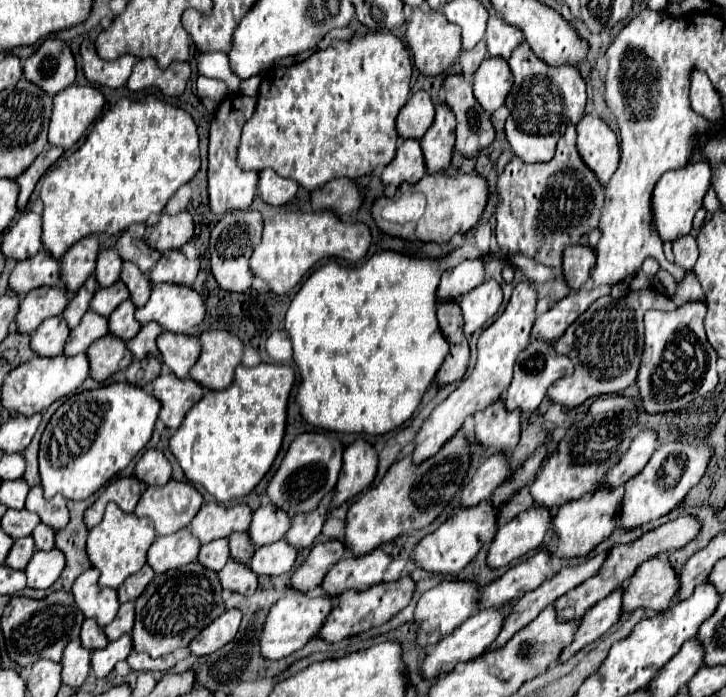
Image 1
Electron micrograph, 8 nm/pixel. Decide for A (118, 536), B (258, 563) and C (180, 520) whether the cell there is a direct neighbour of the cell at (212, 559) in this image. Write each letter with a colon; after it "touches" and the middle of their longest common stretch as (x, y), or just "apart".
A: apart
B: apart
C: apart

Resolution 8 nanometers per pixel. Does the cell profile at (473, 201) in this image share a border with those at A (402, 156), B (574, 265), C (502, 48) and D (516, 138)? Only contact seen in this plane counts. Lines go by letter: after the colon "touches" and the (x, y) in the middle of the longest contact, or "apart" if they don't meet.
A: touches (418, 181)
B: apart
C: apart
D: apart

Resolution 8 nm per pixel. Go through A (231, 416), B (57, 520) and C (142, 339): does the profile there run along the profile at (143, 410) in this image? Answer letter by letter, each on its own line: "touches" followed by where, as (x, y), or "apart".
A: apart
B: touches (54, 495)
C: apart

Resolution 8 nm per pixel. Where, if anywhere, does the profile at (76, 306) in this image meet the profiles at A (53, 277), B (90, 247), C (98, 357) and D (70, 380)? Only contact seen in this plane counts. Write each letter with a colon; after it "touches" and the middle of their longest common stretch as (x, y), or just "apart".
A: apart
B: touches (82, 285)
C: apart
D: apart

